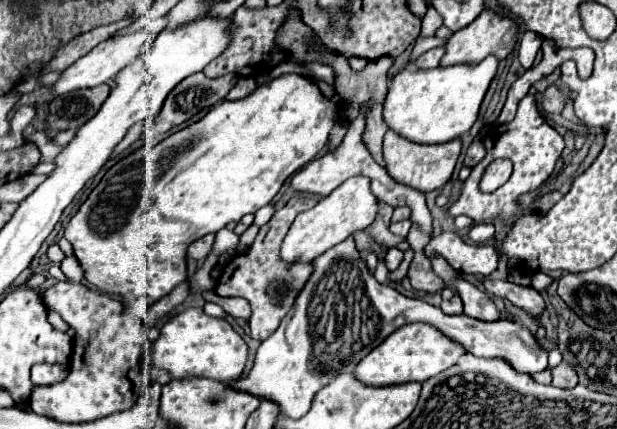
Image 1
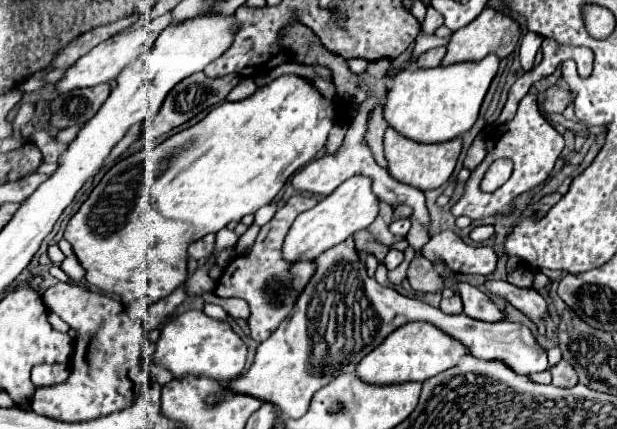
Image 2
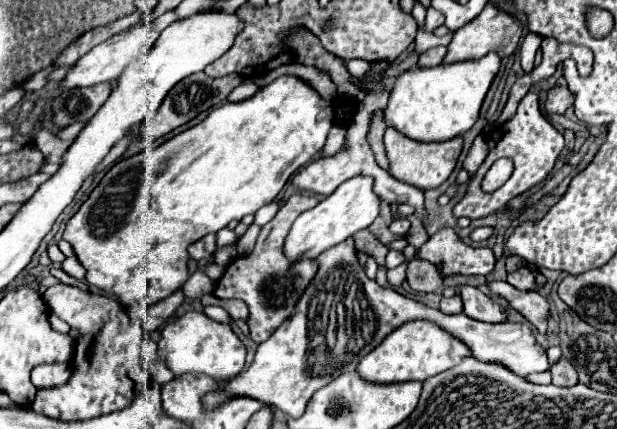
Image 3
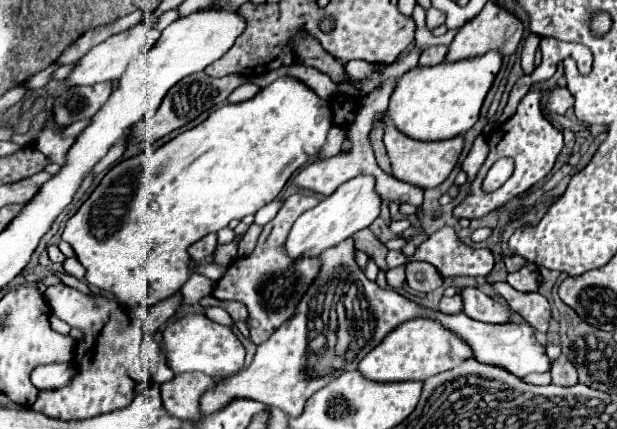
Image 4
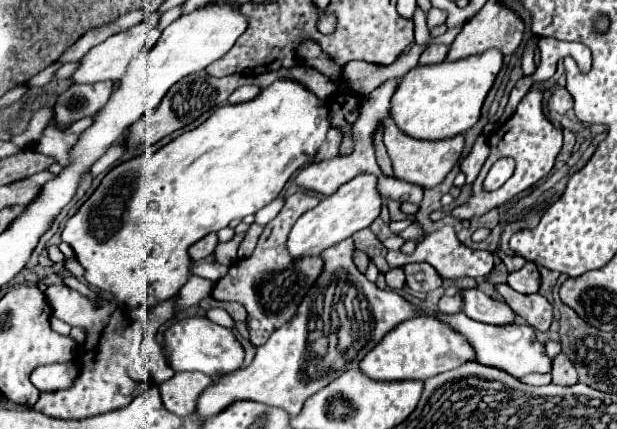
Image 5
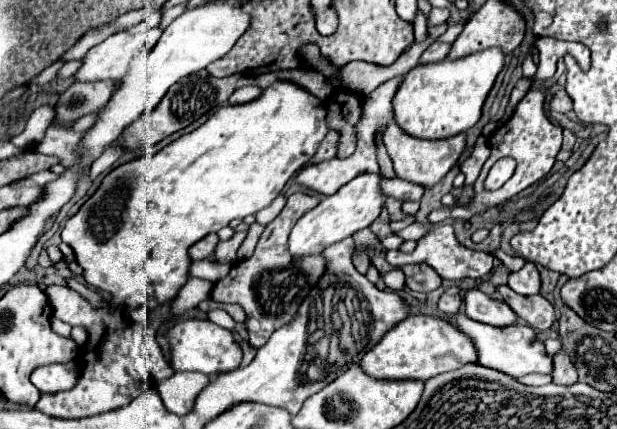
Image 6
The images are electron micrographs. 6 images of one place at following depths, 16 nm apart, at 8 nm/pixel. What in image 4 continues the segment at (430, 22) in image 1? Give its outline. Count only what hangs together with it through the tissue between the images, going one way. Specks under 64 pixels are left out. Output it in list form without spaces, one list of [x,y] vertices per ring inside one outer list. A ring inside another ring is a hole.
[[[430,8],[430,10],[428,10],[428,14],[426,14],[426,24],[428,24],[428,30],[432,30],[432,28],[436,28],[436,26],[444,24],[444,20],[446,20],[446,14],[444,14],[442,10]]]

